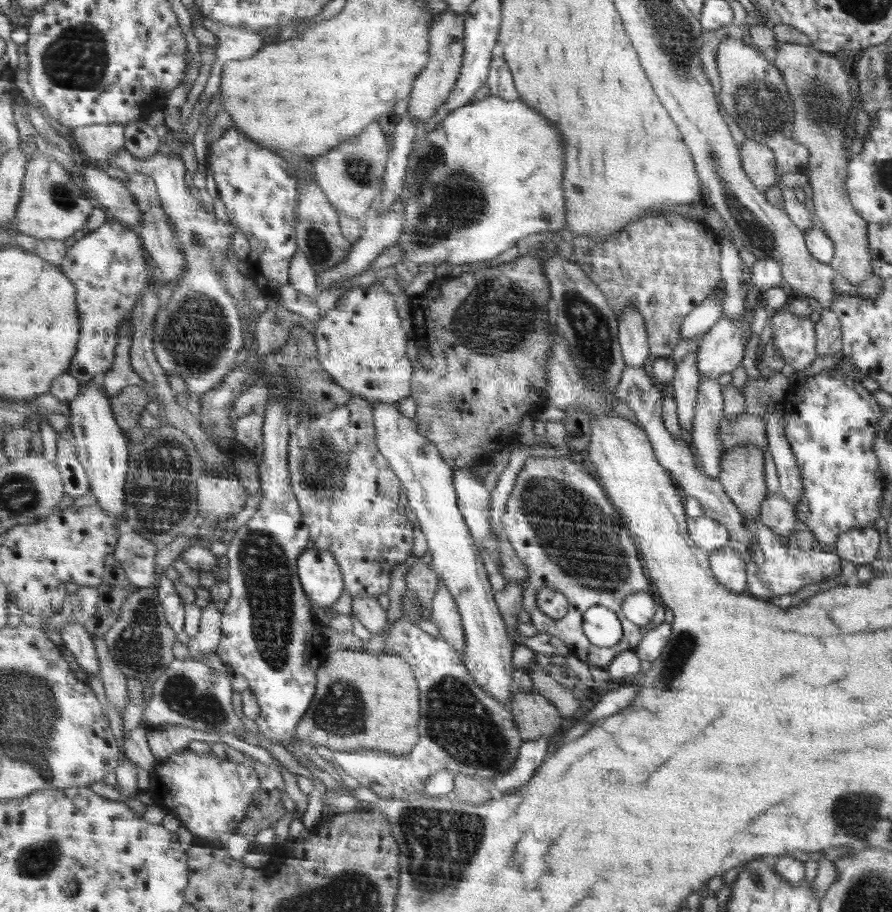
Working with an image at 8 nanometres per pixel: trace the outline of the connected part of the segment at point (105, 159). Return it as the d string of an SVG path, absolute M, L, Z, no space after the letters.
M111 124L111 126L85 126L77 128L73 132L73 142L75 146L81 146L85 156L89 156L93 162L109 164L111 158L125 150L127 144L127 134L125 134L125 124Z

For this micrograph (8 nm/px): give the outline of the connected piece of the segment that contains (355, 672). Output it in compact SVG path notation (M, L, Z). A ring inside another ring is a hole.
M329 650L319 668L319 686L313 706L299 724L297 738L313 748L325 746L331 752L389 752L411 756L419 746L421 686L411 664L397 656L369 656L361 650Z

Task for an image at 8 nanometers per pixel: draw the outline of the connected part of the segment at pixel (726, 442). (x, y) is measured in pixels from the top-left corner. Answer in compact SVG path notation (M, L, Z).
M743 412L735 422L721 420L719 440L723 448L735 450L737 446L755 446L757 450L769 450L767 434L765 434L765 418Z

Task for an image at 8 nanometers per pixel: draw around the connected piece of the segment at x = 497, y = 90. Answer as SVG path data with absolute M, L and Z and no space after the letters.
M497 54L495 60L491 62L491 76L487 82L487 90L491 96L497 96L497 98L503 98L509 102L521 98L517 84L515 84L513 70L511 70L507 58L501 54Z

